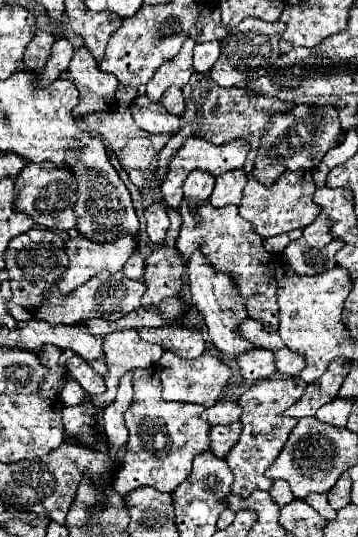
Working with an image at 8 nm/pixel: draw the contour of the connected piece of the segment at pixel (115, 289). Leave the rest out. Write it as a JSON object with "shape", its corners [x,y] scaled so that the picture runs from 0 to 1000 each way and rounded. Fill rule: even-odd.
{"shape":[[[316,508],[316,512],[265,512],[254,516],[254,523],[243,523],[232,534],[221,534],[215,542],[204,542],[198,553],[187,553],[187,564],[176,568],[154,568],[154,572],[115,572],[109,583],[98,583],[103,594],[120,594],[142,605],[176,601],[176,605],[209,605],[232,594],[260,594],[260,590],[282,590],[299,598],[321,598],[349,590],[355,583],[377,579],[394,572],[394,553],[405,546],[405,527],[394,523],[372,523],[344,508]]]}

